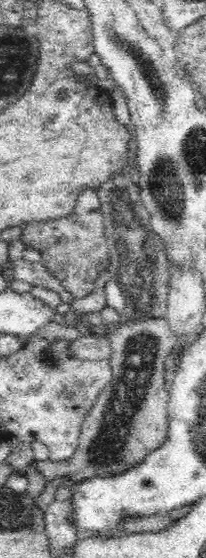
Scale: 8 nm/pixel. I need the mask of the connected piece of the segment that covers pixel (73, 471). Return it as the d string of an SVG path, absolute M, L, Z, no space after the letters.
M152 318L146 322L124 320L107 333L112 341L113 378L84 418L76 452L62 462L46 459L33 463L47 482L68 477L76 483L96 476L110 478L124 474L142 464L150 452L156 452L170 440L167 410L170 397L164 380L164 361L178 336L172 334L166 318Z

